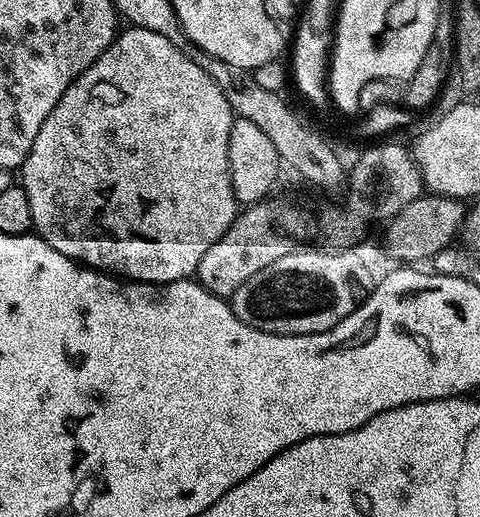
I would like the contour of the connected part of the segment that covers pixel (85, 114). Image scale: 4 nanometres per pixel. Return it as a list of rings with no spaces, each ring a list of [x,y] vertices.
[[[132,25],[126,28],[87,70],[70,83],[61,100],[53,106],[53,112],[43,121],[29,155],[19,168],[19,183],[31,204],[32,230],[47,241],[51,249],[59,249],[63,257],[125,281],[174,283],[177,279],[190,278],[196,272],[199,261],[203,261],[203,253],[227,233],[238,213],[239,204],[233,196],[229,172],[229,130],[235,116],[223,89],[219,89],[217,82],[198,65],[196,58],[188,59],[178,44],[151,29]]]

